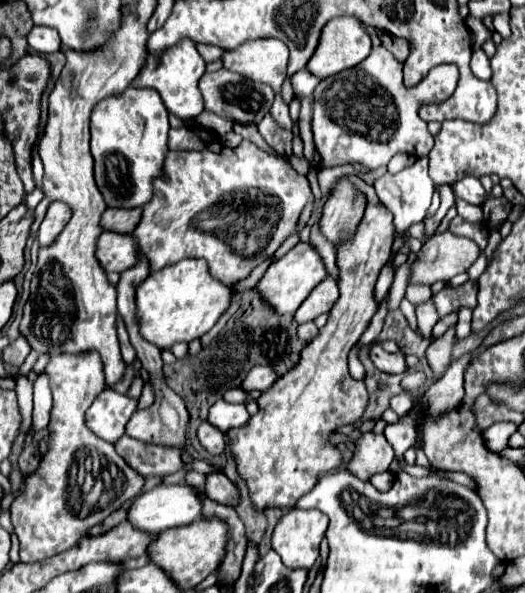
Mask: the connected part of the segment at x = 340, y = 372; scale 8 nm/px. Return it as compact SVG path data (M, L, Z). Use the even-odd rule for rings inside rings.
M346 174L343 177L353 183L356 189L365 193L368 203L363 220L359 224L359 232L355 232L355 240L341 244L339 252L337 252L337 266L341 272L339 274L341 296L331 310L329 322L325 328L321 328L319 336L303 348L299 364L291 372L283 374L267 392L263 392L259 396L259 412L249 420L249 424L245 424L243 428L234 428L225 432L227 446L229 446L231 456L235 458L239 476L247 484L249 498L251 498L251 504L255 506L255 510L287 508L287 506L293 508L295 500L299 500L303 494L307 494L315 486L315 482L321 474L341 466L341 454L339 454L339 450L335 450L335 446L327 446L327 438L337 426L353 424L355 420L359 420L367 406L365 384L361 380L355 380L349 376L347 354L359 342L361 334L367 330L367 326L371 322L371 316L377 310L377 302L373 300L373 286L375 286L375 280L377 280L381 268L389 262L395 228L391 224L391 214L383 208L383 204L379 202L372 186L353 174Z

